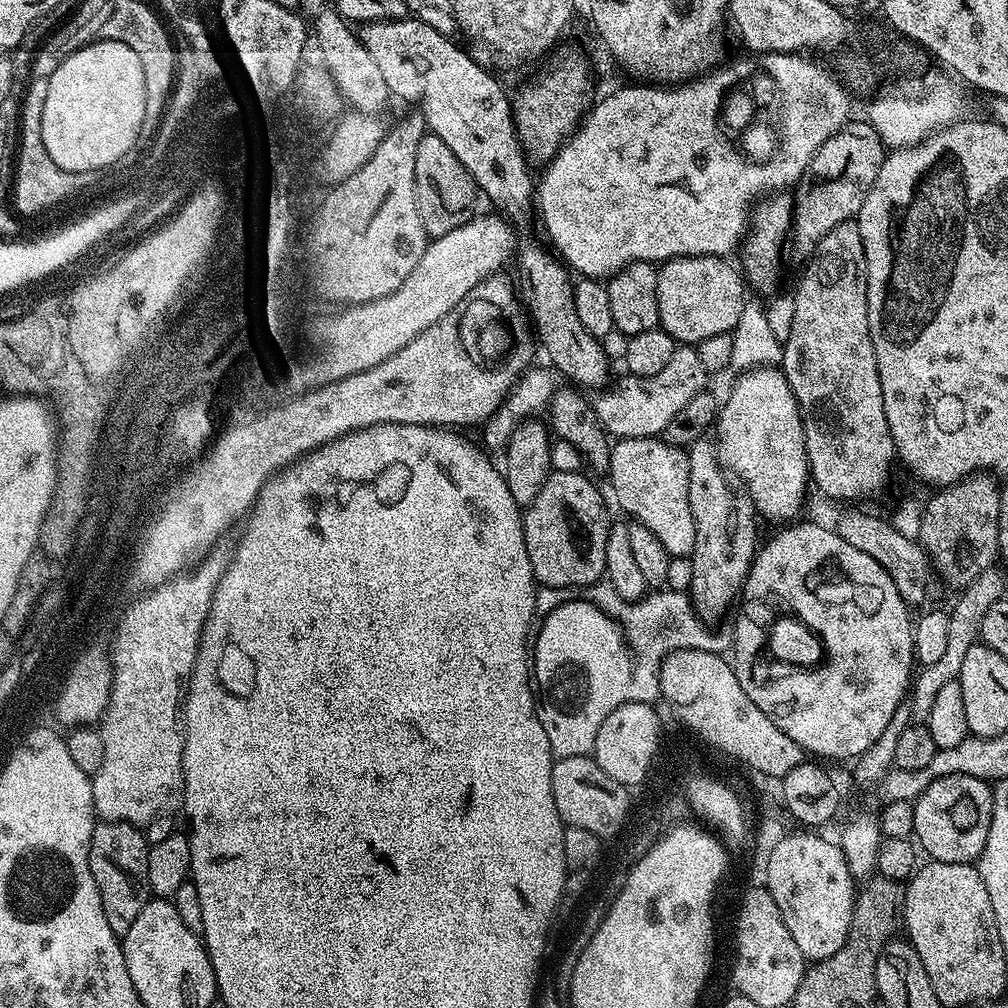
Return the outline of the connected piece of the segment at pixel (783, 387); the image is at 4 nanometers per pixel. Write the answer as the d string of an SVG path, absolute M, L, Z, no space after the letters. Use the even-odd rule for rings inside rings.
M779 367L753 368L739 378L728 401L723 401L714 425L715 431L720 431L720 441L714 444L716 459L739 481L763 519L765 516L768 520L795 521L808 488L810 492L800 407Z

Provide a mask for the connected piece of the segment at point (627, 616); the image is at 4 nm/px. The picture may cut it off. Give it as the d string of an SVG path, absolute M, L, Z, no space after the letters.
M607 580L600 581L594 585L598 588L598 604L604 606L604 609L612 612L614 616L618 616L618 618L624 620L628 636L630 636L634 648L638 650L638 654L642 656L642 658L626 658L626 684L623 687L623 695L618 697L620 704L626 704L626 698L645 698L646 700L646 696L655 694L654 688L660 688L660 682L652 682L650 680L652 674L659 674L655 672L654 666L661 666L665 657L673 652L672 646L675 646L678 651L680 651L680 644L682 644L682 650L700 649L703 652L715 652L717 654L727 653L732 647L733 629L731 627L722 628L717 634L712 633L712 630L700 620L691 605L691 597L685 592L670 591L664 588L645 595L640 601L633 601L623 599L618 594L618 590L614 589L613 584Z

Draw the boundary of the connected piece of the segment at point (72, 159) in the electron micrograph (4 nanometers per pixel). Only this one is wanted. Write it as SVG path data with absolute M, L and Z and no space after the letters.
M101 38L94 44L87 44L84 48L79 48L74 54L70 54L60 63L58 70L54 70L54 74L46 81L46 98L42 106L43 112L46 113L46 134L48 137L48 152L53 158L53 162L57 164L62 173L67 172L100 172L108 168L111 164L116 164L132 147L136 144L136 134L140 130L140 123L146 119L144 110L144 75L142 74L142 66L138 62L138 56L134 54L134 50L130 50L130 46L126 46L117 40Z

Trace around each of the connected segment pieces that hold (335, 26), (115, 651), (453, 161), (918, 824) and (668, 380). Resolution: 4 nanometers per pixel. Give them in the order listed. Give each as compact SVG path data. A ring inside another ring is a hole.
M335 6L322 9L313 20L310 20L310 24L314 29L314 40L320 43L320 48L324 51L329 66L336 71L332 72L338 81L343 99L349 105L352 103L351 107L357 113L372 114L377 111L375 108L386 107L388 100L390 101L390 93L385 75L381 73L380 67L374 62L370 52L360 41L353 25L341 16L340 11Z
M220 550L213 551L204 557L191 570L183 574L174 575L171 580L159 584L157 588L145 591L141 600L136 600L124 612L124 617L120 620L120 629L116 632L116 645L110 651L110 663L112 665L112 693L108 699L108 709L104 712L104 719L99 725L98 731L102 738L102 746L106 746L102 754L102 770L98 770L96 775L91 777L92 781L92 806L95 815L101 821L113 820L123 824L135 824L146 826L155 816L161 815L164 803L172 796L172 791L179 789L184 775L184 738L182 735L182 689L185 687L185 677L191 673L196 665L196 655L200 652L200 636L204 633L204 624L208 620L208 611L212 605L212 599L216 593L216 584L222 578L225 568L228 566L229 557L223 556Z
M425 134L418 142L416 193L418 210L422 214L424 229L427 230L429 237L450 234L450 230L458 230L458 226L462 226L477 215L476 179L467 172L466 166L458 160L454 151L446 146L446 142L433 134Z
M966 774L930 782L914 802L914 836L923 855L925 852L932 860L965 866L979 861L986 846L986 834L990 834L992 794L989 781L970 778Z
M678 346L670 357L670 363L662 371L653 376L624 377L611 386L605 387L595 397L596 417L602 422L604 431L609 437L629 440L630 438L659 437L666 426L670 426L670 418L690 402L699 392L705 391L704 384L710 380L710 373L704 369L698 359L695 347Z

